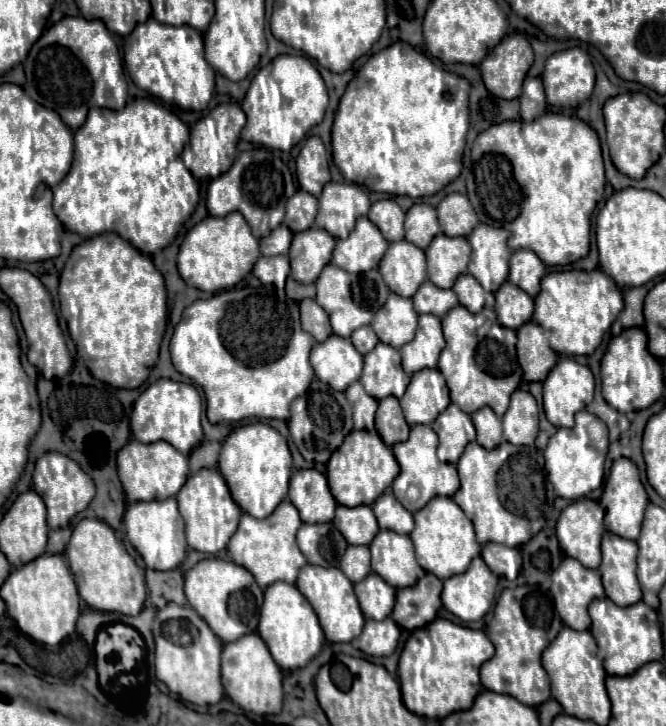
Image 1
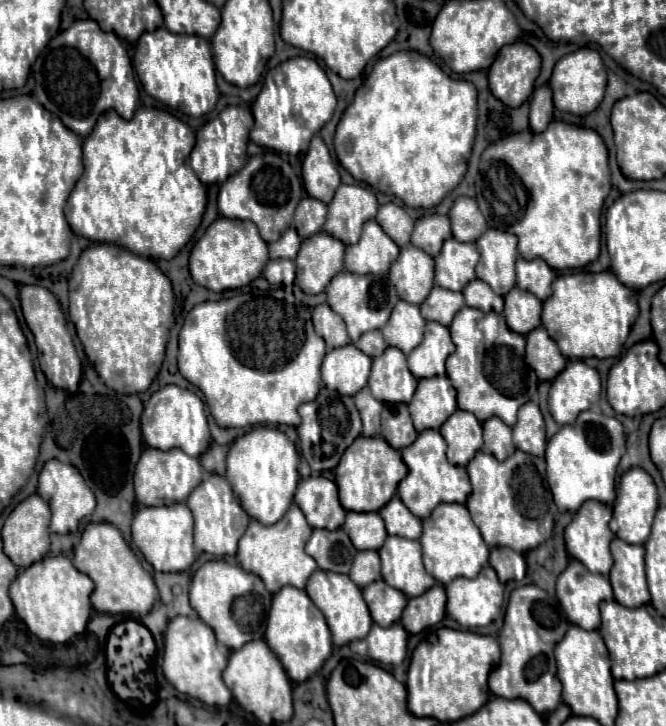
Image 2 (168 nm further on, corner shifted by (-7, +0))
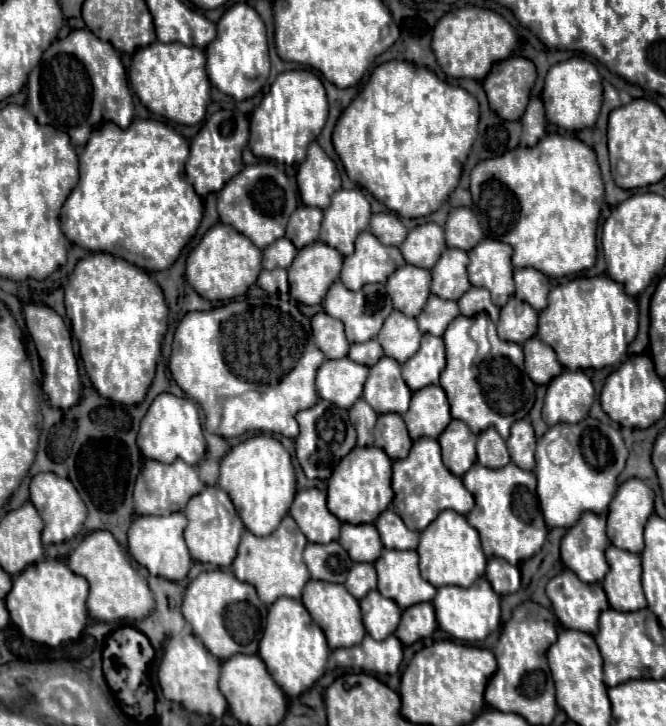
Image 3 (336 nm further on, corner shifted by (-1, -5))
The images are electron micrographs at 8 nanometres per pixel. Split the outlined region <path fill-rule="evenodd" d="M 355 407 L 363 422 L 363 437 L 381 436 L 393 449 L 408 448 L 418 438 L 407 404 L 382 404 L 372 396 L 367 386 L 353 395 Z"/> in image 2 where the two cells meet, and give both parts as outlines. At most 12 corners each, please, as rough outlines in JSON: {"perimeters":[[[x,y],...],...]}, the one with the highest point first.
{"perimeters":[[[367,386],[353,397],[362,436],[381,436],[384,404]],[[403,402],[384,404],[381,437],[399,452],[418,438]]]}

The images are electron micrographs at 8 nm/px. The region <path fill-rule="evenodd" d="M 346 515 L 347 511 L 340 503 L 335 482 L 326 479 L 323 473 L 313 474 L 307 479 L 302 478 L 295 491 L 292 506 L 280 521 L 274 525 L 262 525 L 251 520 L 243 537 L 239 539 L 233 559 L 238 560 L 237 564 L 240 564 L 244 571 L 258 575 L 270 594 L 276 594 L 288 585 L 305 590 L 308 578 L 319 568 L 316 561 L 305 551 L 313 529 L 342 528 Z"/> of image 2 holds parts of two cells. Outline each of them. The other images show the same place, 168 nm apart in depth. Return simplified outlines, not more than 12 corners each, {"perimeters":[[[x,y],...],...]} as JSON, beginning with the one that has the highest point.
{"perimeters":[[[323,473],[302,478],[293,504],[313,529],[342,528],[347,511]],[[292,504],[274,525],[251,520],[238,560],[270,594],[305,590],[319,568]]]}

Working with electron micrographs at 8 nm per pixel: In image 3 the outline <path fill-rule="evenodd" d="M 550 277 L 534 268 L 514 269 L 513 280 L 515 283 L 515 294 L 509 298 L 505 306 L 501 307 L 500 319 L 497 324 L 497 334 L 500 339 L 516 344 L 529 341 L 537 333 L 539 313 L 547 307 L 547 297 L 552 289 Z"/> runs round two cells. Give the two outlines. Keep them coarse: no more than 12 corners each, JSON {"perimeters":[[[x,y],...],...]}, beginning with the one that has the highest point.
{"perimeters":[[[534,268],[514,269],[516,298],[534,310],[547,307],[550,277]],[[514,295],[501,307],[497,334],[523,344],[539,313]]]}

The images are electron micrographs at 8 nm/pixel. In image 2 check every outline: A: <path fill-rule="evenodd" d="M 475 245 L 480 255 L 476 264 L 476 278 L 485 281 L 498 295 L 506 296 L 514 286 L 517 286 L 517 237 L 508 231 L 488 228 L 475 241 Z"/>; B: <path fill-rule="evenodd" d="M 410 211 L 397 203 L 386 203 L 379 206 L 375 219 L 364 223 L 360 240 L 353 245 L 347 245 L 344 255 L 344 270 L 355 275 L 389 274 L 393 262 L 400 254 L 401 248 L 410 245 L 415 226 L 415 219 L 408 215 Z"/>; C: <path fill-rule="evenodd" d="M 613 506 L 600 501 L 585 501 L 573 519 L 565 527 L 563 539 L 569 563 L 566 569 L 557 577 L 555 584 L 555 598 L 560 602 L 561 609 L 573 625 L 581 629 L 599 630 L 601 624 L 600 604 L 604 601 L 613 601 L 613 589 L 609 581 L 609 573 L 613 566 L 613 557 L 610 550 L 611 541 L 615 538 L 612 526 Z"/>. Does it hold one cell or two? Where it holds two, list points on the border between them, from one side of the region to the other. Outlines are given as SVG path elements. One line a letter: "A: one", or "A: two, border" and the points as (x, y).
A: one
B: two, border (375, 219), (375, 222), (400, 248)
C: two, border (570, 559), (572, 557), (576, 558), (591, 572), (608, 576)

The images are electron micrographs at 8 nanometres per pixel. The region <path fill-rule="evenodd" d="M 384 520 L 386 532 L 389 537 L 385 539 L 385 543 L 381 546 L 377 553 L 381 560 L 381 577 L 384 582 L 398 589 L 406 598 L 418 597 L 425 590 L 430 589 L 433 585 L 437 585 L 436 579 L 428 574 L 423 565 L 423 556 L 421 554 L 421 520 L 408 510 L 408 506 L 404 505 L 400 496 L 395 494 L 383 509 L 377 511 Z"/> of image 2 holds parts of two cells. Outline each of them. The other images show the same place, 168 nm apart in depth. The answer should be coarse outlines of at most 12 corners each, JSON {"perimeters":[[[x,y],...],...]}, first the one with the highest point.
{"perimeters":[[[398,494],[377,512],[389,536],[419,540],[421,520]],[[389,536],[377,553],[383,581],[418,597],[437,585],[419,540]]]}

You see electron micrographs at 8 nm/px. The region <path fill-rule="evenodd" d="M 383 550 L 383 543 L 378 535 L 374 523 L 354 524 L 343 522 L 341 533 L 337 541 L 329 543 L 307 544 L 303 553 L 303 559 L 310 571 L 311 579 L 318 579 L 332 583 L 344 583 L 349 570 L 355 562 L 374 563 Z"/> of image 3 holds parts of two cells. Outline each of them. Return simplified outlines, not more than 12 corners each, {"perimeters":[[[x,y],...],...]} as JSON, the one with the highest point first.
{"perimeters":[[[343,522],[337,540],[355,562],[374,563],[383,543],[374,523]],[[337,541],[307,544],[311,579],[344,583],[353,559]]]}

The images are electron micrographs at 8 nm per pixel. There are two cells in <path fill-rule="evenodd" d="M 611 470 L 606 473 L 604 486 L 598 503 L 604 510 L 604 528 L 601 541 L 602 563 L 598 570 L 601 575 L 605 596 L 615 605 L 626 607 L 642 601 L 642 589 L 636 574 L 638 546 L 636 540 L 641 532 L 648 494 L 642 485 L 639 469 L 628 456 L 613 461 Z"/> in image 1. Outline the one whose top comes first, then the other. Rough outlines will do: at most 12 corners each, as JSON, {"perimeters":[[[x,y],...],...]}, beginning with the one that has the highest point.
{"perimeters":[[[628,456],[613,461],[598,503],[604,528],[637,540],[648,494]],[[605,530],[598,570],[620,607],[642,601],[636,540]]]}

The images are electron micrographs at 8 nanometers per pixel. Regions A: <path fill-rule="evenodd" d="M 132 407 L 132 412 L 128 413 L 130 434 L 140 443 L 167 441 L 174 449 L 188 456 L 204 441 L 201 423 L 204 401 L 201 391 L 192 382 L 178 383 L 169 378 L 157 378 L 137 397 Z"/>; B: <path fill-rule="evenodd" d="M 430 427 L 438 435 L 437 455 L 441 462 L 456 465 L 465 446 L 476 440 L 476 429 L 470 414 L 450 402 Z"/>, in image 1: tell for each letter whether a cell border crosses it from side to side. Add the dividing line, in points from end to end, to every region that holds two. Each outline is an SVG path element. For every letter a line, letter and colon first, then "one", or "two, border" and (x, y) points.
A: one
B: one

